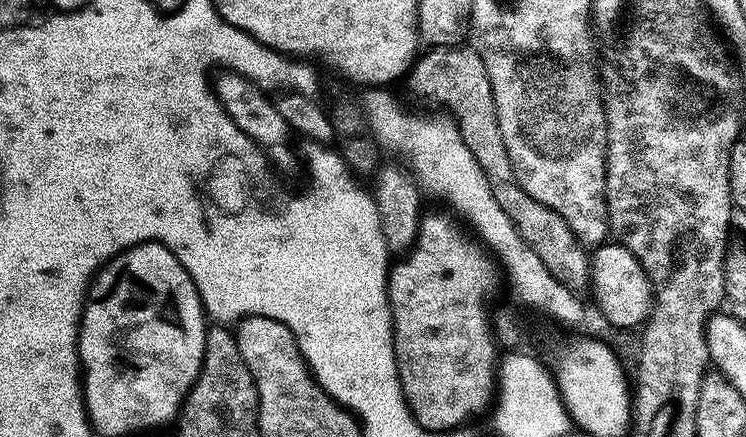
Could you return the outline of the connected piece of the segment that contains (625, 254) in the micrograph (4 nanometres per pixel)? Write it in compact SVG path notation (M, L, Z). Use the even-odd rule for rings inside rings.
M608 242L595 249L590 260L590 281L594 284L594 298L601 314L616 328L639 329L652 315L655 308L655 287L638 259L629 248L623 248L619 242Z

